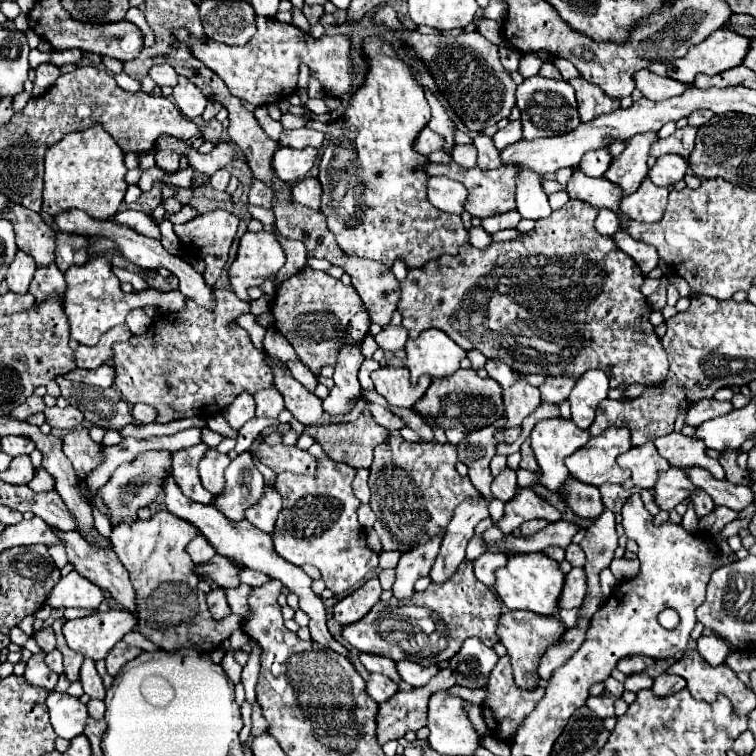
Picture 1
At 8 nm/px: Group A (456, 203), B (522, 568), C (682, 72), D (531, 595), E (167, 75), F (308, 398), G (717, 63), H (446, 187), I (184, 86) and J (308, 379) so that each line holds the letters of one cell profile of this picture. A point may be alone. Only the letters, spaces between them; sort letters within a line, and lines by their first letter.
A H
B D
C G
E
F
I
J

